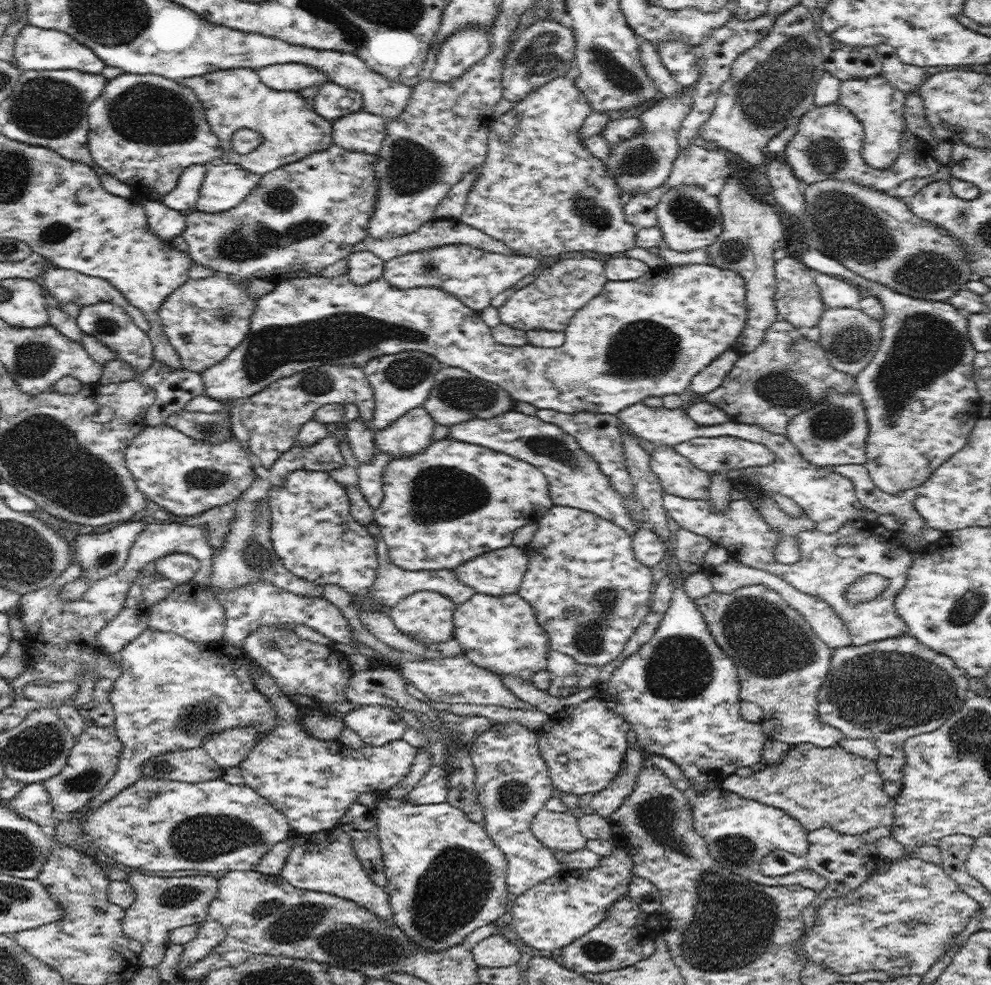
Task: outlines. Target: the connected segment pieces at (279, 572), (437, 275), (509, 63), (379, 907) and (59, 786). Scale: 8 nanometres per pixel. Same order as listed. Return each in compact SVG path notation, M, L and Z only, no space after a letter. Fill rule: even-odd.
M254 477L252 484L234 501L235 515L232 528L226 536L224 548L212 556L210 584L218 590L234 590L254 582L270 582L286 592L298 596L324 596L324 586L308 582L291 573L276 555L270 539L269 494L273 484L270 479Z
M446 244L432 250L408 252L385 262L383 277L396 288L406 290L416 287L434 287L459 298L474 312L491 305L491 300L501 292L513 288L528 274L537 274L546 262L542 258L524 255L503 255L486 252L468 244Z
M549 17L538 19L522 33L511 46L504 58L502 72L503 98L520 103L532 91L540 89L558 76L566 76L575 58L575 37L572 28L567 28Z
M330 829L312 834L291 832L290 855L281 870L281 875L292 886L335 894L357 902L382 920L390 921L393 915L385 887L378 886L366 874L354 850L350 834L342 829Z
M95 723L85 724L82 734L75 737L66 766L56 776L43 781L58 816L77 812L101 792L118 770L121 750L122 743L118 740L115 730Z

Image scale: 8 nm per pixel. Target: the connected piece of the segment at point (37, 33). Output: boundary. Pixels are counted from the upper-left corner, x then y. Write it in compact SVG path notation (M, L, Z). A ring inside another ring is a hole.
M26 24L17 33L14 41L14 63L20 70L80 70L90 74L101 74L105 64L88 48L69 34L59 30L38 28Z

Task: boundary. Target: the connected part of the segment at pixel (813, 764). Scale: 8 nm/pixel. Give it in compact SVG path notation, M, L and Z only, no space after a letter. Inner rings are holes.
M809 742L791 745L788 754L777 764L768 764L761 771L746 777L731 774L720 786L726 791L750 799L751 802L785 810L808 832L830 827L842 834L859 835L870 829L890 827L896 804L896 800L885 791L876 763L842 748L839 744L828 748L820 748Z

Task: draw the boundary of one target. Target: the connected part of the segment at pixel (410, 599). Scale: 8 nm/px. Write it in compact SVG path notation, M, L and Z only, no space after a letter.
M419 591L403 598L396 606L388 608L390 618L397 624L400 632L409 634L422 644L438 644L454 638L453 614L456 603L448 597L433 592Z

